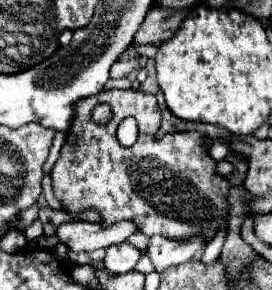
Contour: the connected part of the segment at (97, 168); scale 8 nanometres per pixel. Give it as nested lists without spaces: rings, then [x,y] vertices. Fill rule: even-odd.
[[[102,90],[96,96],[82,98],[74,104],[74,118],[68,130],[66,142],[60,150],[60,156],[52,168],[52,190],[54,196],[60,200],[62,210],[78,216],[86,210],[96,210],[100,214],[100,226],[108,228],[118,222],[132,222],[136,224],[138,232],[146,236],[166,236],[172,240],[190,240],[194,236],[204,236],[204,244],[208,244],[218,228],[228,222],[228,194],[230,194],[230,180],[216,172],[216,160],[210,158],[208,148],[204,144],[206,136],[200,132],[176,132],[164,134],[158,138],[160,130],[160,110],[154,102],[154,94],[142,90]],[[98,102],[106,102],[112,106],[112,120],[106,126],[98,126],[90,120],[92,108]],[[134,116],[138,122],[138,142],[130,148],[122,146],[116,138],[118,124]]]

